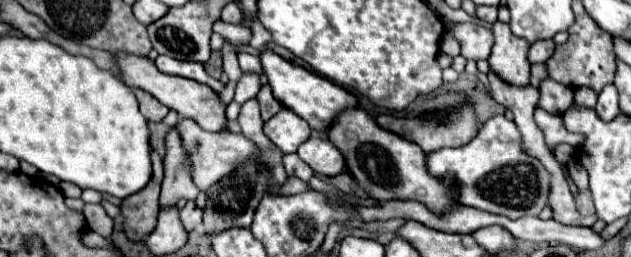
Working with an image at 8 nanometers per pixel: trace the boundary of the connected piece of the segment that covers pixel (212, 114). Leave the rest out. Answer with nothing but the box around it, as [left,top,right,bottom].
[114,53,226,131]

